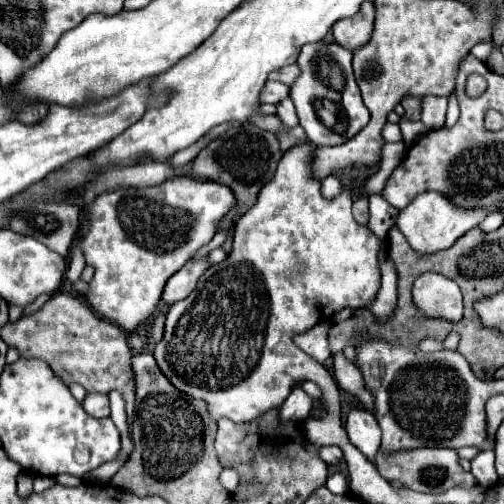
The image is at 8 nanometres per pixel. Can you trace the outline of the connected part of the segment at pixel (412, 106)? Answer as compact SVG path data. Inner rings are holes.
M405 96L401 100L401 106L405 108L405 118L419 120L419 112L421 112L421 98L419 96Z

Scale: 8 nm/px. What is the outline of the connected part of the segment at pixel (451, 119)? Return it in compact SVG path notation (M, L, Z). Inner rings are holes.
M455 92L448 96L448 109L446 114L445 126L453 126L459 118L459 106Z

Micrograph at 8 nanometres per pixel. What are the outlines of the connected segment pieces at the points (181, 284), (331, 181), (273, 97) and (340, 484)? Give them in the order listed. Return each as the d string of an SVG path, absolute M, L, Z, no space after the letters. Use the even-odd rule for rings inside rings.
M201 256L197 260L191 260L187 262L177 274L173 274L165 286L165 292L163 292L163 302L165 304L173 304L177 300L183 300L191 294L191 290L197 286L197 280L201 278L201 274L209 268L209 260L207 256Z
M335 175L325 178L325 180L321 182L321 186L323 186L323 196L325 196L325 198L333 198L333 196L337 196L337 194L341 192L341 182Z
M267 82L263 92L261 92L261 102L269 102L269 104L277 104L281 100L285 100L289 96L289 86L281 84L281 82Z
M337 472L337 474L331 474L329 478L327 478L327 488L333 492L333 494L349 494L349 486L347 486L347 480L345 480L345 476L341 474L341 472Z

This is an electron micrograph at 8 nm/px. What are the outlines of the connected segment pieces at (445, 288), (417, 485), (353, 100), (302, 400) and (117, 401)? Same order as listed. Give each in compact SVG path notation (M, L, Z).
M421 274L413 284L415 306L431 318L459 322L463 318L463 300L459 286L441 274Z
M419 448L419 450L401 450L393 456L385 454L383 450L377 452L375 458L377 472L389 480L389 482L401 482L405 488L411 488L415 492L429 492L429 494L441 494L453 486L473 486L476 481L470 472L464 471L459 464L459 456L451 448Z
M323 42L305 44L299 54L297 64L301 66L301 76L291 86L291 100L295 102L297 116L301 120L303 130L309 136L309 142L313 142L315 146L337 146L341 142L347 142L359 130L363 130L369 122L369 110L365 108L365 104L361 100L361 92L359 92L355 78L353 78L351 56L353 54L345 48L341 48L339 44L323 44Z
M293 386L289 398L283 402L283 406L279 408L279 416L281 420L295 420L295 422L301 422L309 416L313 408L313 398L309 398L301 386Z
M111 392L109 400L111 400L111 420L121 430L123 450L129 454L131 448L133 448L133 442L131 442L131 432L129 424L127 424L127 416L125 416L125 402L123 402L123 398L121 398L119 392Z

